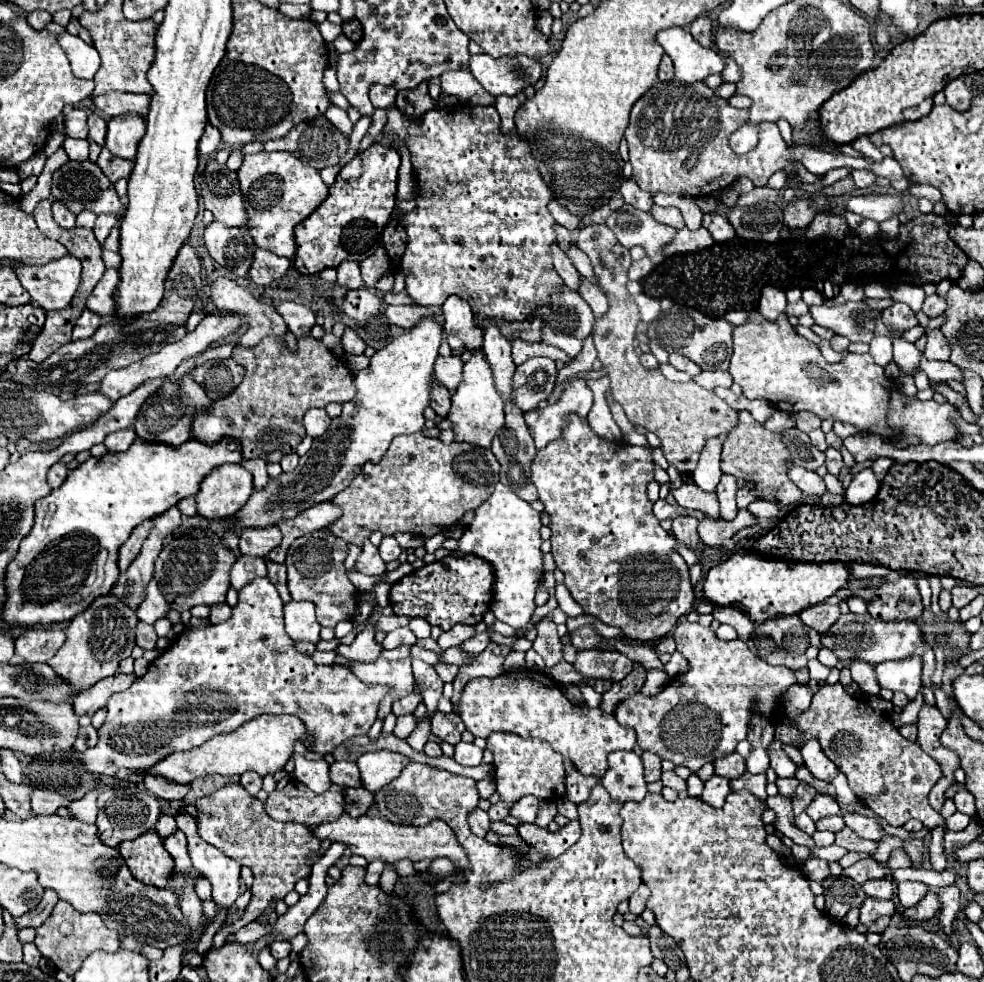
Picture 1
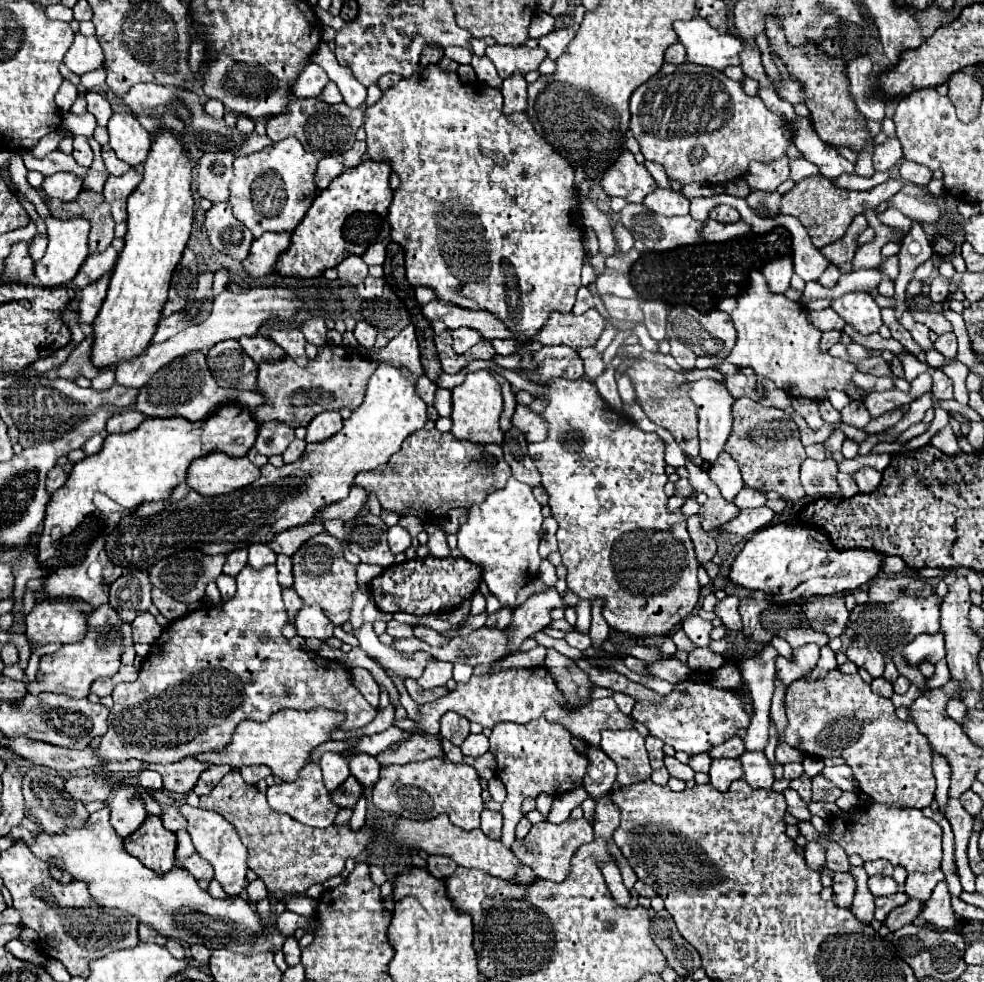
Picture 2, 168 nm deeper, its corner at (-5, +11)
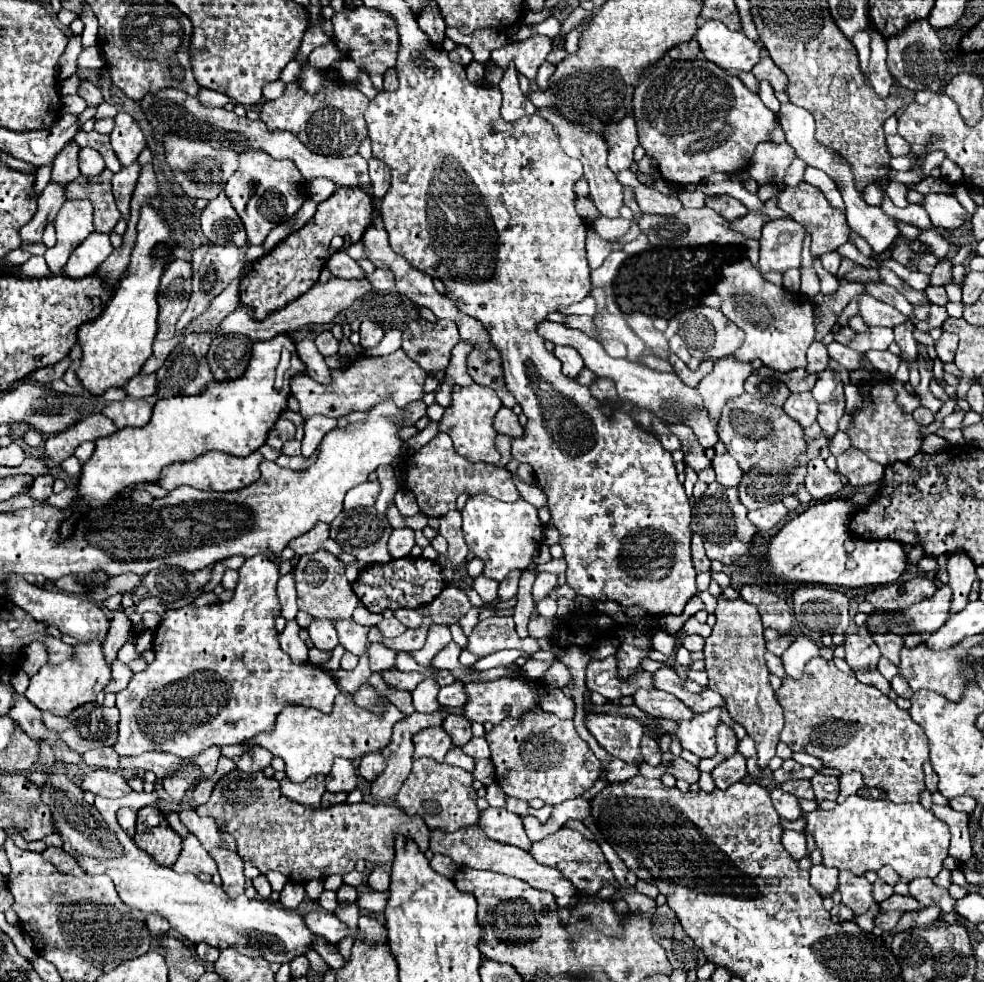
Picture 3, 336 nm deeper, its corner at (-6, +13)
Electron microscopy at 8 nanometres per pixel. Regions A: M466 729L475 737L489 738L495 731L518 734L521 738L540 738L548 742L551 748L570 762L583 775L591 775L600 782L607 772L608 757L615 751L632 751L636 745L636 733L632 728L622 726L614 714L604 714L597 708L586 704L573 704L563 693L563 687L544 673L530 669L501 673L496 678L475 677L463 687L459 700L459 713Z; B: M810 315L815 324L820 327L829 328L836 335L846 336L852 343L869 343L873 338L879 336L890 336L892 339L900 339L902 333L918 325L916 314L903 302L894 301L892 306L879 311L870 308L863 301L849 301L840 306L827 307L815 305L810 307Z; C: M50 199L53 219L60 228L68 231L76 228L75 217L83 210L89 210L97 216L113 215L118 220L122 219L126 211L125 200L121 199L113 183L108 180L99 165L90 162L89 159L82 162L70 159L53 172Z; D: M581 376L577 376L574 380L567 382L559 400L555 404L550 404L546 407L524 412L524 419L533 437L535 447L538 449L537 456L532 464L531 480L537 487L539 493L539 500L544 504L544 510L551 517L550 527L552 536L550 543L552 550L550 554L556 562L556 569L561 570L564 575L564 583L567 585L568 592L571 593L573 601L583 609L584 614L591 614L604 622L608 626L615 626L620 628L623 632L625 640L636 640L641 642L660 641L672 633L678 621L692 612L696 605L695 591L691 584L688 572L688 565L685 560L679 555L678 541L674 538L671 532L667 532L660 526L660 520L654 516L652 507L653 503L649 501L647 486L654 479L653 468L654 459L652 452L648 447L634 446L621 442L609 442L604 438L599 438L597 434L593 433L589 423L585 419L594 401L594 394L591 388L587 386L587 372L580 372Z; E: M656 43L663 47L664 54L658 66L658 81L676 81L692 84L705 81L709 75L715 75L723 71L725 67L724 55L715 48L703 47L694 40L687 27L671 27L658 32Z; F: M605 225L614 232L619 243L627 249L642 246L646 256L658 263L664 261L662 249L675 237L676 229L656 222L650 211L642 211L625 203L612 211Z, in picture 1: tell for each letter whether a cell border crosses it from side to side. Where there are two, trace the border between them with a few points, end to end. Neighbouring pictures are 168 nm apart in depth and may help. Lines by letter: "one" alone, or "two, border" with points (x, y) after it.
A: one
B: two, border (880, 311), (880, 318), (889, 335)
C: two, border (52, 200), (56, 199), (76, 214)
D: two, border (584, 418), (572, 414), (565, 421), (561, 437), (538, 449)
E: two, border (664, 53), (669, 56), (672, 62), (674, 78)
F: one

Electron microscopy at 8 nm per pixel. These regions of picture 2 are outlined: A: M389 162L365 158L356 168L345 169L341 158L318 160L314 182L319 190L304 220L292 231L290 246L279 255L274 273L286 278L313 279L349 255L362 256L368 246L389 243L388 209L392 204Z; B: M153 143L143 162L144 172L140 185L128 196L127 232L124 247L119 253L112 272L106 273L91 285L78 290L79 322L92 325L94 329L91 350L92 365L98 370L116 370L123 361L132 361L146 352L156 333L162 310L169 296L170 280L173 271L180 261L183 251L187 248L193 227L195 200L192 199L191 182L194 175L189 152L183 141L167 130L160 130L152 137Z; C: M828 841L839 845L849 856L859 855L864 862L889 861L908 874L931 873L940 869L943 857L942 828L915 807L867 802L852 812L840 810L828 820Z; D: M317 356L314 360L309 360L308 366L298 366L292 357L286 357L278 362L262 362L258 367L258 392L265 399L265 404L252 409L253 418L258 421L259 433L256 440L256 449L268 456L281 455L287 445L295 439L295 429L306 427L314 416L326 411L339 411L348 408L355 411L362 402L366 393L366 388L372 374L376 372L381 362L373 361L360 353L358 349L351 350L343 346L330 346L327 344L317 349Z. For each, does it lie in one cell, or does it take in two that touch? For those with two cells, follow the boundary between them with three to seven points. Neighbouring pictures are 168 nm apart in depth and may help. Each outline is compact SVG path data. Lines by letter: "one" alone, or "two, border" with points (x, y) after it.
A: two, border (345, 170), (332, 182), (319, 192)
B: two, border (111, 272), (105, 297), (91, 323)
C: one
D: two, border (260, 425), (268, 420), (277, 419), (289, 424), (294, 429)

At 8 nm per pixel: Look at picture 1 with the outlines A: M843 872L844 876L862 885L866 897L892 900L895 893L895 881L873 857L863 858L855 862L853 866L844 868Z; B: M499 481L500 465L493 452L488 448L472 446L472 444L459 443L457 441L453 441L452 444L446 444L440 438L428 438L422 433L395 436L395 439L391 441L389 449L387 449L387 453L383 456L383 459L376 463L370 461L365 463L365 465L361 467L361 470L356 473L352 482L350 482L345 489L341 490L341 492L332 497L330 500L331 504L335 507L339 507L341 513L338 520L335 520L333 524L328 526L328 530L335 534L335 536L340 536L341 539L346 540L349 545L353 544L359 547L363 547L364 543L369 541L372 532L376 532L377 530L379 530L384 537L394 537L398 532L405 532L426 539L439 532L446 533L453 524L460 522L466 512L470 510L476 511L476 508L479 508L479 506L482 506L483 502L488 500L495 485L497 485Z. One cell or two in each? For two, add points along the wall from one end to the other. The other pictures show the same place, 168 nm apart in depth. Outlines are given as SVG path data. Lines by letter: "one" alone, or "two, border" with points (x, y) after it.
A: two, border (888, 876), (867, 879), (862, 885)
B: one

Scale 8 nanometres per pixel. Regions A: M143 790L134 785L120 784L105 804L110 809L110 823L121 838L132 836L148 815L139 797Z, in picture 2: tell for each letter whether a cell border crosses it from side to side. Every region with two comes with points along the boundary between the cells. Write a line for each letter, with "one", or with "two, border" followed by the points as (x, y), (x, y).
A: one

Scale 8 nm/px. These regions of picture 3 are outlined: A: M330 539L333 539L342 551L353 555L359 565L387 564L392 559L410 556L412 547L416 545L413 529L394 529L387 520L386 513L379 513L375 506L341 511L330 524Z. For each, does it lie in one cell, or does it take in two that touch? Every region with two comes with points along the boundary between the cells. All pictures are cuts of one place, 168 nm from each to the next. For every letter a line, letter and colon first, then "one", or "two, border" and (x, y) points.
A: two, border (394, 529), (387, 540), (387, 549), (392, 558)

